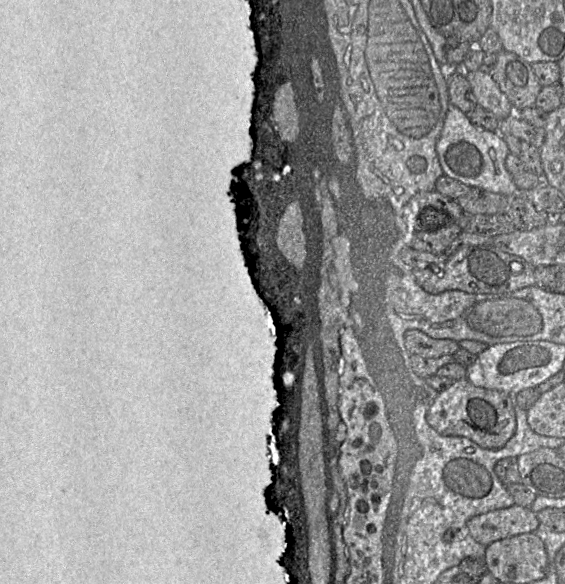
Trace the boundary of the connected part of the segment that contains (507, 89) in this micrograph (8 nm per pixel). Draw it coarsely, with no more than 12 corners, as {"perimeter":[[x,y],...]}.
{"perimeter":[[504,49],[492,77],[515,111],[543,87],[531,63]]}

